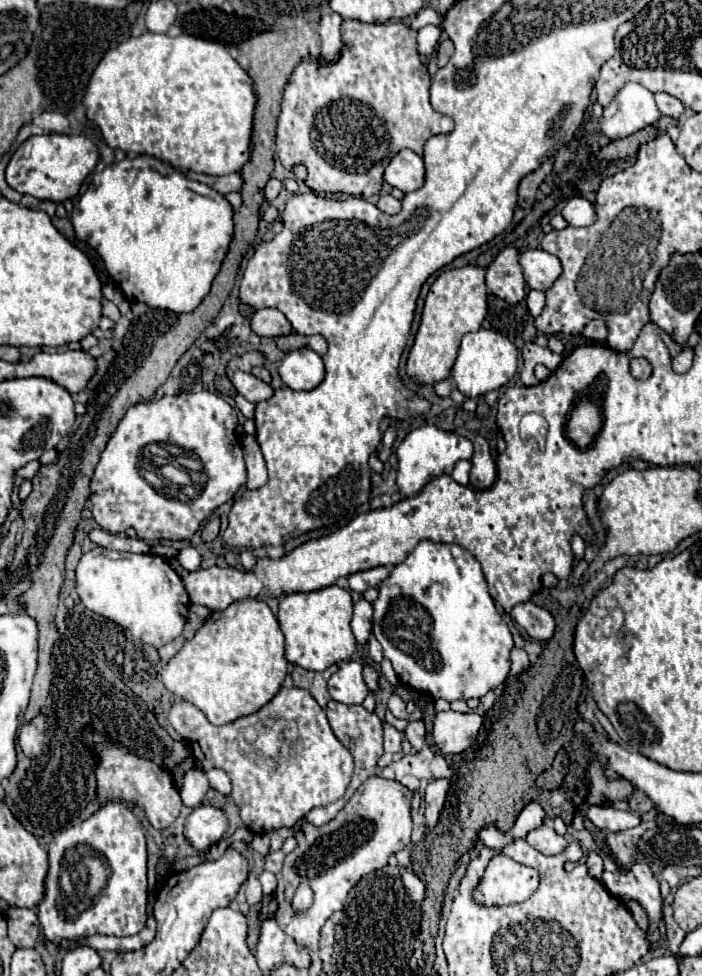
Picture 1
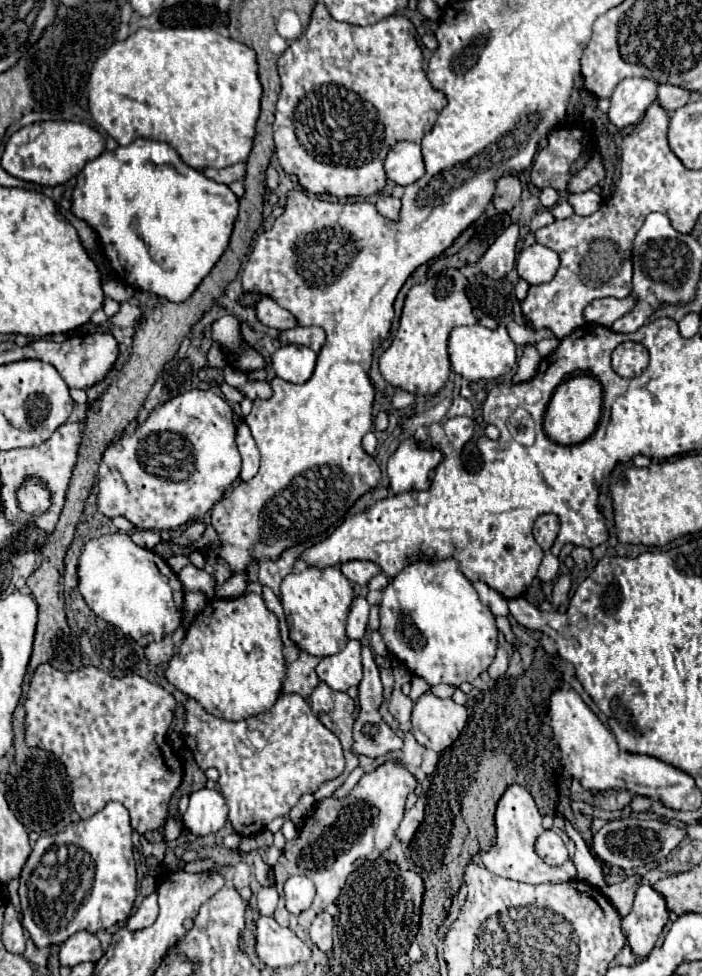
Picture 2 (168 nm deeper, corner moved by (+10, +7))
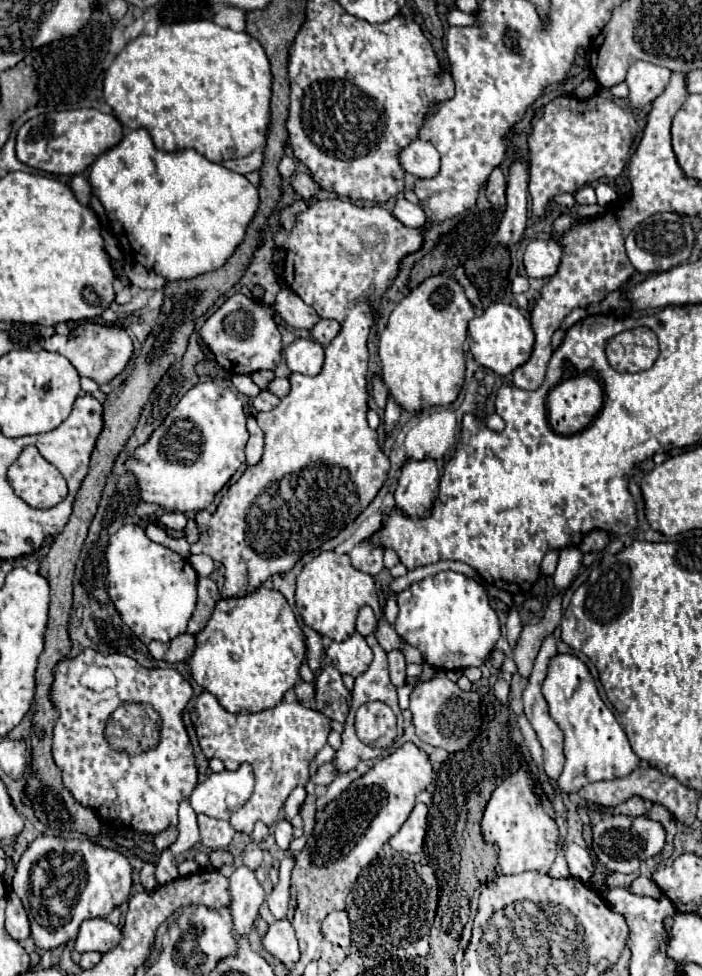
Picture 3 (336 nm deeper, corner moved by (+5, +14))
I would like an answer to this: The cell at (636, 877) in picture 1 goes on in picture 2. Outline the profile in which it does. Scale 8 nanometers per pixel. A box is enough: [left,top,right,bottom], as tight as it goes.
[622,884,670,958]

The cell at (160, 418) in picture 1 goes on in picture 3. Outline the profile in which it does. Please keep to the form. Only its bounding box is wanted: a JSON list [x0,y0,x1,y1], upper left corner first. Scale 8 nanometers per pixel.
[127,381,249,513]

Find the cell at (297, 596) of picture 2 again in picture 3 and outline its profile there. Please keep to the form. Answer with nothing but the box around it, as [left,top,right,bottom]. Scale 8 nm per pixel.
[295,551,382,641]

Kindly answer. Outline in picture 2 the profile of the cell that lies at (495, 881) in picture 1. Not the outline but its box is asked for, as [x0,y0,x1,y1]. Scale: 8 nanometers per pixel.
[482,784,576,884]

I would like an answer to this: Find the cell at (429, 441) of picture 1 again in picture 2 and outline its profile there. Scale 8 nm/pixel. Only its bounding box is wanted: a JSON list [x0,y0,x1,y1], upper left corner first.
[388,436,442,494]

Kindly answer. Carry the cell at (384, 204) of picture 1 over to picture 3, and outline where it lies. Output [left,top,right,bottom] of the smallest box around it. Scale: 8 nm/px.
[393,197,427,227]

